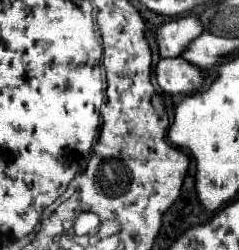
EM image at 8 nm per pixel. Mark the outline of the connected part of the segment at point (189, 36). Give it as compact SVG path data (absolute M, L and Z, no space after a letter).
M184 16L158 28L158 46L164 58L180 56L206 28L198 16Z

